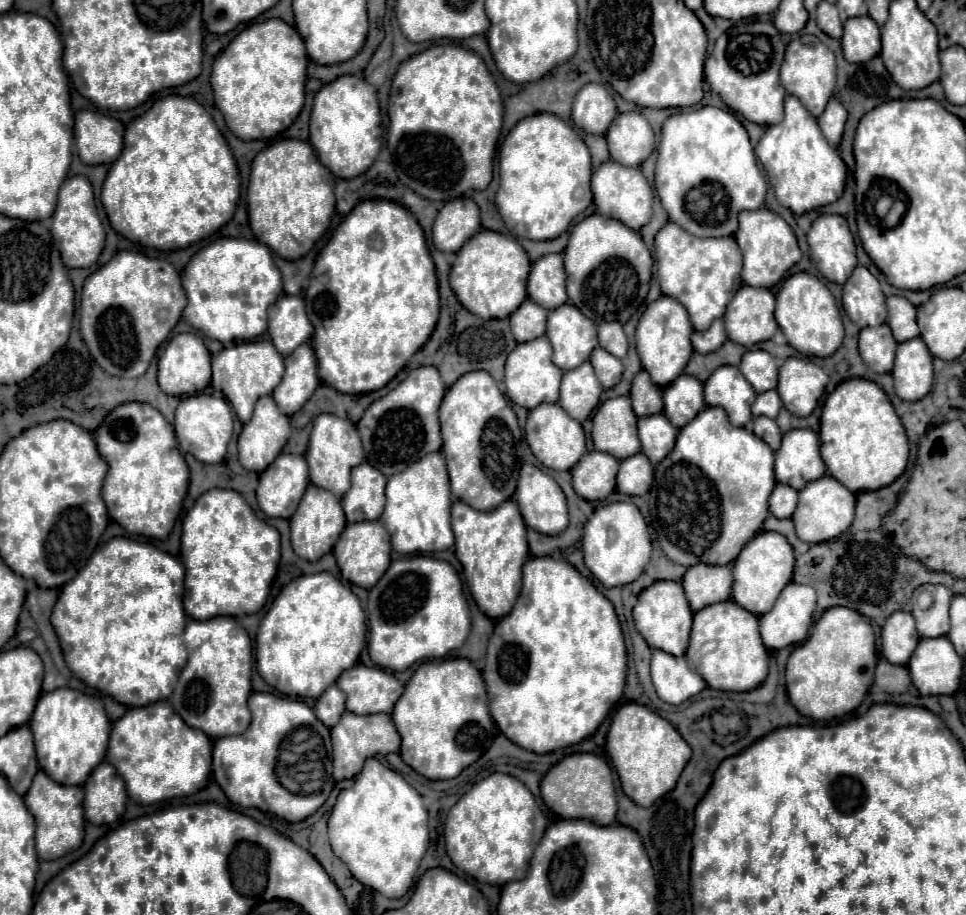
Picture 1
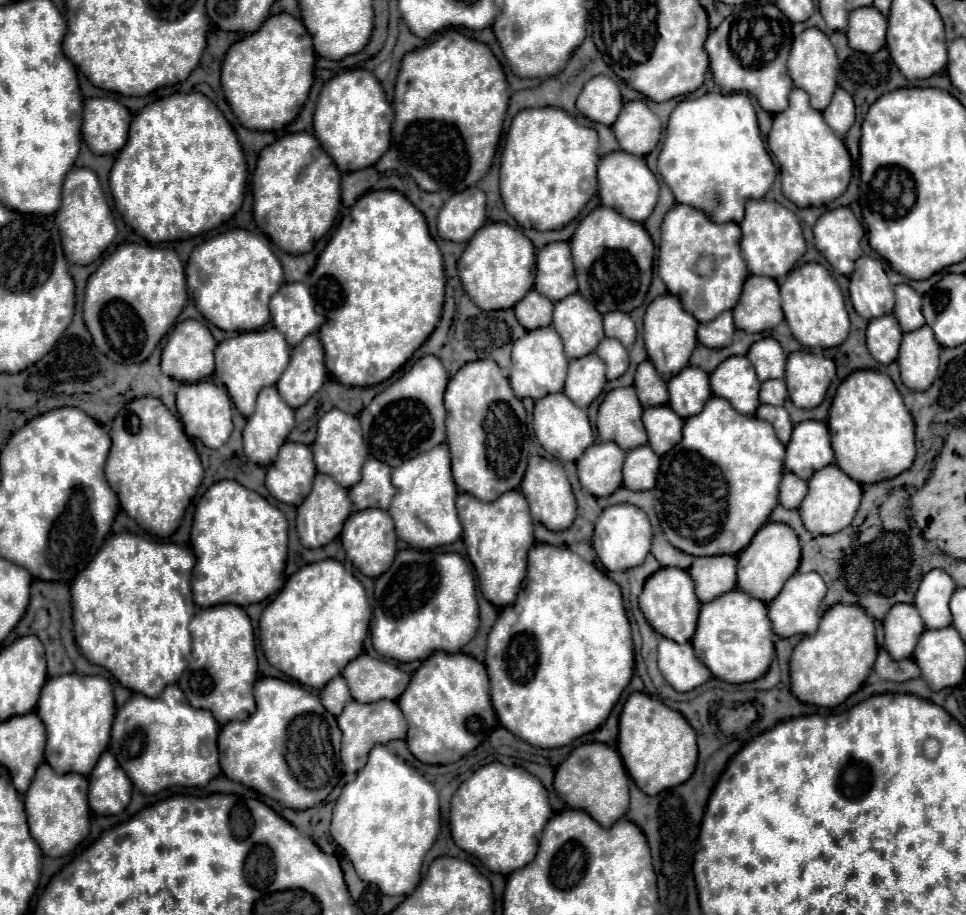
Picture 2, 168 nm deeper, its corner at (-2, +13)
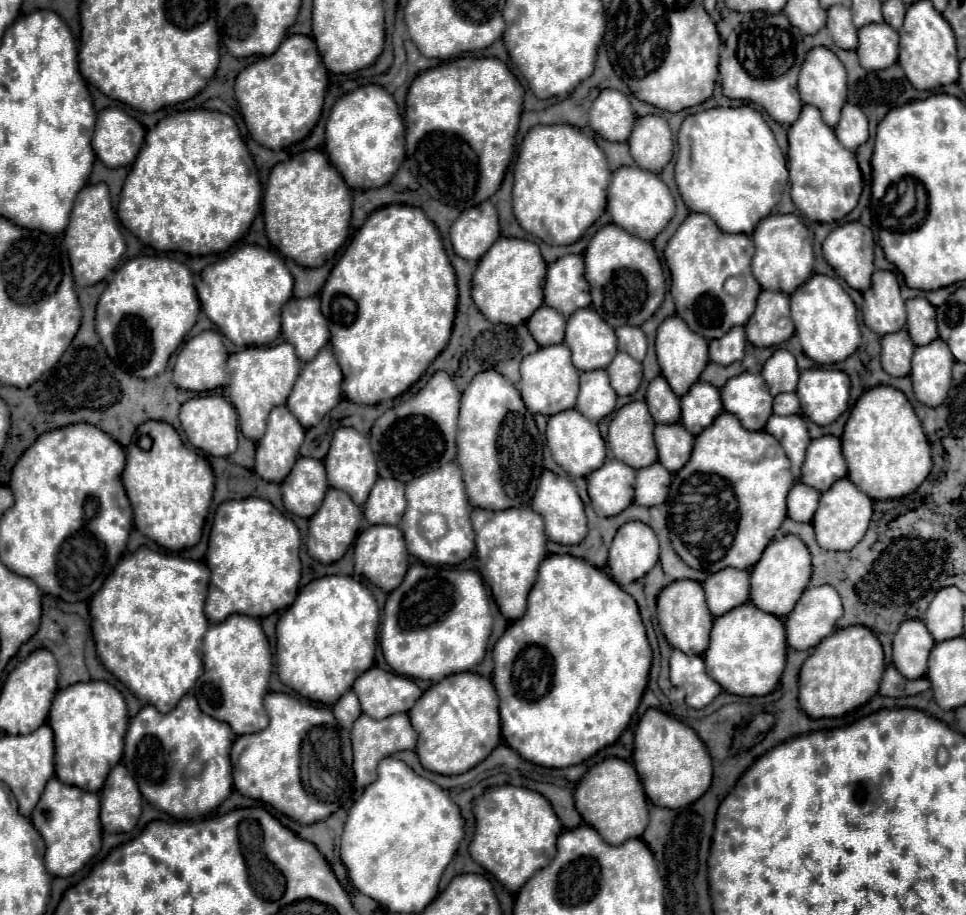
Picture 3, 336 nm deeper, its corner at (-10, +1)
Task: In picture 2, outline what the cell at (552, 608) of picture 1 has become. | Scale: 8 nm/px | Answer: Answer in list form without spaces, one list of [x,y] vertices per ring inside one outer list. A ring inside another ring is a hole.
[[[535,544],[531,548],[531,556],[529,556],[527,580],[517,596],[517,602],[513,606],[507,606],[501,610],[497,622],[493,624],[493,628],[489,632],[485,666],[487,666],[489,680],[491,680],[491,702],[493,702],[493,708],[497,712],[497,720],[503,728],[513,732],[517,738],[521,738],[537,748],[561,748],[565,744],[571,744],[575,738],[597,730],[611,714],[621,692],[629,686],[631,676],[633,676],[633,666],[635,666],[631,626],[629,626],[629,618],[627,618],[625,608],[623,608],[623,598],[621,598],[619,586],[611,578],[607,578],[601,570],[597,570],[595,564],[585,562],[581,556],[577,556],[569,548],[557,548],[551,544]]]

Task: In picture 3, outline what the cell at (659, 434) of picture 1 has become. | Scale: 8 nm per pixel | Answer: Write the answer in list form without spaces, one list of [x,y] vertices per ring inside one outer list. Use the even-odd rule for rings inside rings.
[[[681,422],[675,424],[657,424],[655,426],[655,442],[659,452],[659,462],[671,472],[679,472],[691,456],[695,436],[683,428]]]

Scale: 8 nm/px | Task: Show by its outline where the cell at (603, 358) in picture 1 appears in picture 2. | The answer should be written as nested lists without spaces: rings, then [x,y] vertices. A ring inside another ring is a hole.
[[[603,338],[601,344],[597,346],[595,354],[607,366],[607,380],[615,380],[615,378],[619,378],[619,376],[625,374],[625,370],[629,366],[629,354],[623,348],[623,344],[619,344],[619,340],[615,340],[615,338]]]

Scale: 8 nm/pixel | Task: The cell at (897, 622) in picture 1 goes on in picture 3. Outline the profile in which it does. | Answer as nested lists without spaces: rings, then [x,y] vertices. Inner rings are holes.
[[[905,620],[893,638],[893,664],[905,678],[919,678],[927,670],[927,658],[935,640],[923,620]]]

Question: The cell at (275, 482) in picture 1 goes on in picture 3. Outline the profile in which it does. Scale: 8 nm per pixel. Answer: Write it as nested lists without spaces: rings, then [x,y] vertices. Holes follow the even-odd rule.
[[[299,458],[287,480],[281,484],[283,504],[291,514],[311,518],[317,512],[327,488],[329,484],[323,462],[315,458]]]

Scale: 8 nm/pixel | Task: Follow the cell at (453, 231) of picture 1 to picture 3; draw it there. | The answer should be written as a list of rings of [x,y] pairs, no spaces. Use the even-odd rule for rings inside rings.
[[[491,200],[461,212],[461,216],[451,226],[453,250],[465,260],[479,260],[487,248],[499,238],[497,210]]]

